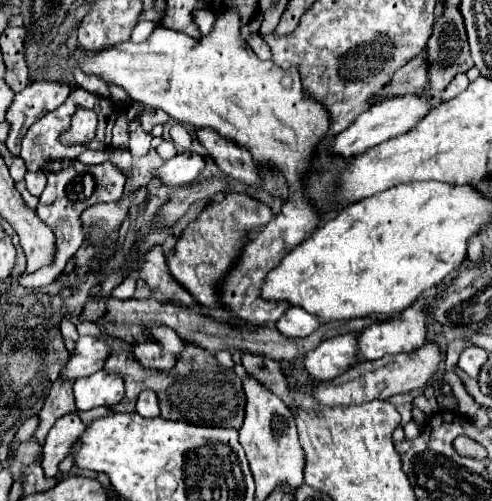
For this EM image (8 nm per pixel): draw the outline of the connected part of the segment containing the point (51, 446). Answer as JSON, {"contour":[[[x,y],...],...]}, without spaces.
{"contour":[[[66,414],[62,416],[54,428],[50,430],[46,444],[44,444],[44,474],[46,476],[56,476],[58,474],[58,464],[60,460],[64,460],[70,452],[70,444],[74,444],[74,440],[80,438],[80,434],[84,432],[84,424],[80,422],[78,414]]]}

